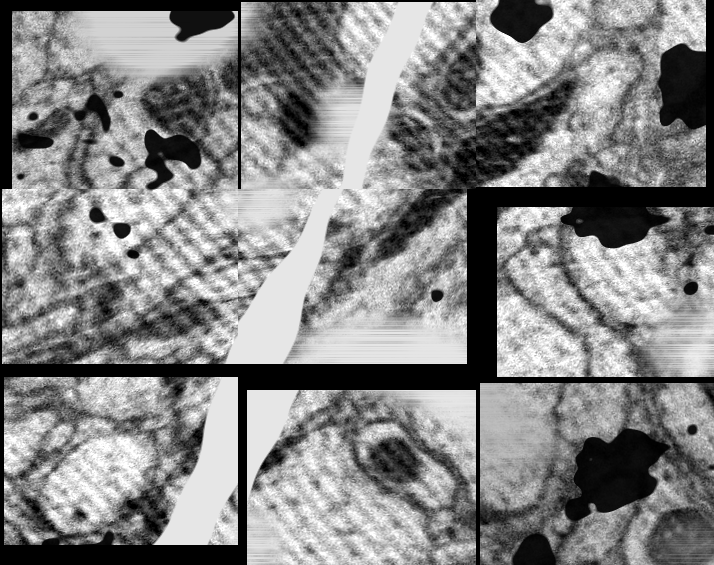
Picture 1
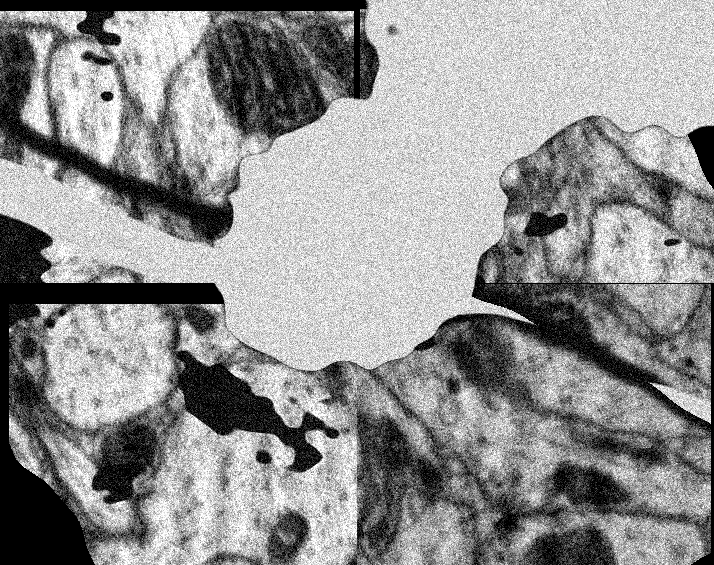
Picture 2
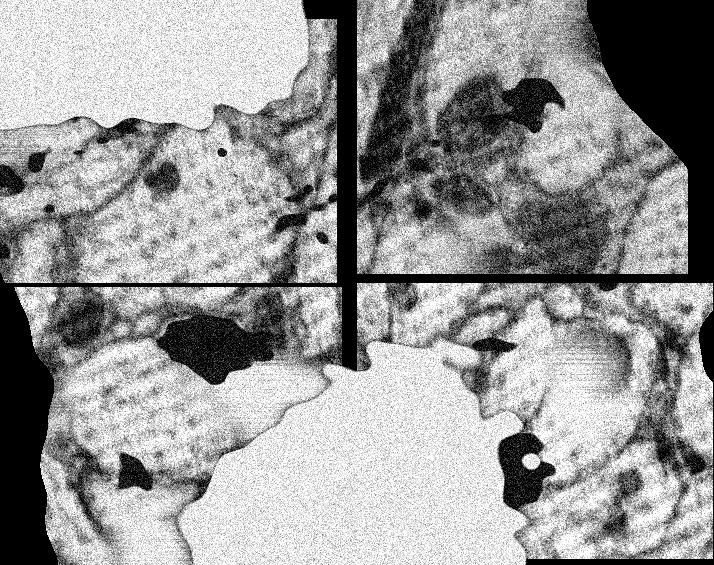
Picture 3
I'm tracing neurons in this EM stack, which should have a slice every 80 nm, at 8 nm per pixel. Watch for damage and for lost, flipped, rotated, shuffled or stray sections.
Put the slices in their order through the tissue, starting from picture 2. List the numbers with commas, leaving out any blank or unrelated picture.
2, 3, 1

